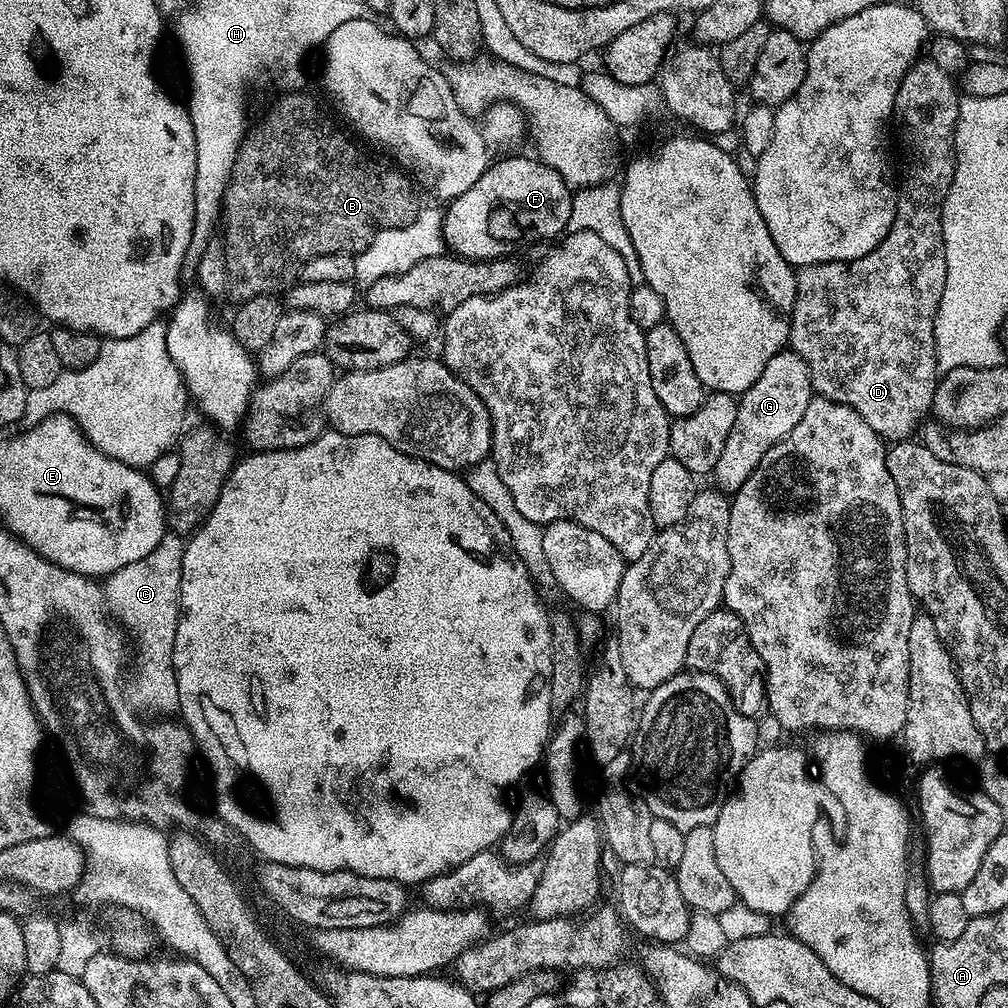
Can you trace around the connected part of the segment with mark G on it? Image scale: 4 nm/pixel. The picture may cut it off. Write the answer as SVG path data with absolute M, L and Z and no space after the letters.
M791 350L774 354L774 358L766 362L766 370L758 382L754 382L754 386L739 397L734 430L730 430L730 438L726 438L726 446L722 446L722 454L714 469L715 483L728 494L734 494L743 484L749 483L753 470L762 462L766 450L770 450L770 446L786 438L790 430L798 426L802 414L806 414L806 406L813 399L812 379L804 359Z

